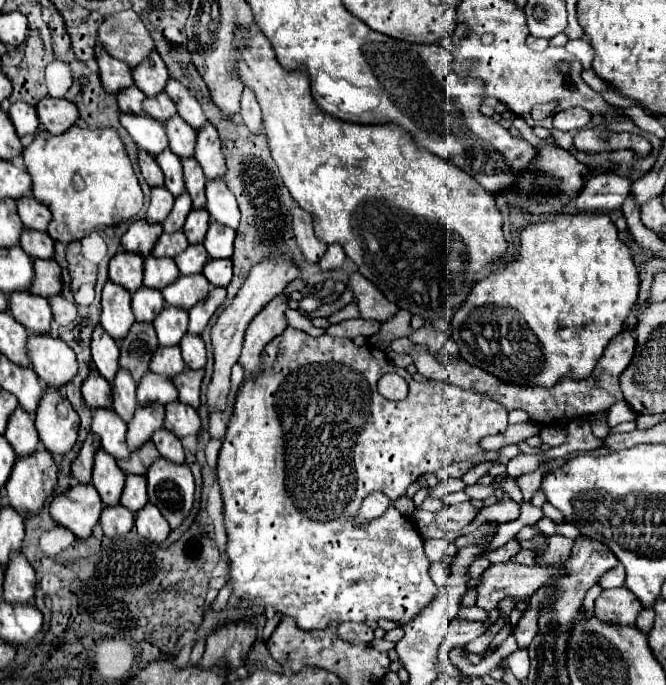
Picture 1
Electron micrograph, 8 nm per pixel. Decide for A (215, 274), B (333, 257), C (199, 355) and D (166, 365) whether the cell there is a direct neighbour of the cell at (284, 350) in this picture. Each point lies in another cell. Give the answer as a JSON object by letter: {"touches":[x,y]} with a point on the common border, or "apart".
{"A":"apart","B":"apart","C":"apart","D":"apart"}

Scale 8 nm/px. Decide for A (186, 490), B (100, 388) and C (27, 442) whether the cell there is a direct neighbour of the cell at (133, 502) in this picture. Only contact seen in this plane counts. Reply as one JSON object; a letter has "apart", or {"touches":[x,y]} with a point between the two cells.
{"A":{"touches":[146,488]},"B":"apart","C":"apart"}

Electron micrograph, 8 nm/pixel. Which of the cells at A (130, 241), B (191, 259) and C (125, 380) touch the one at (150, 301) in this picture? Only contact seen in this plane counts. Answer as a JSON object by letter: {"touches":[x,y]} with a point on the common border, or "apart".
{"A":"apart","B":"apart","C":"apart"}

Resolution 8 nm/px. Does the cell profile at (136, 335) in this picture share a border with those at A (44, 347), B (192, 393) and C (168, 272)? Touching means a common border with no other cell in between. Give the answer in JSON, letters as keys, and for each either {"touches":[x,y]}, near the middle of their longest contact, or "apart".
{"A":"apart","B":"apart","C":"apart"}

